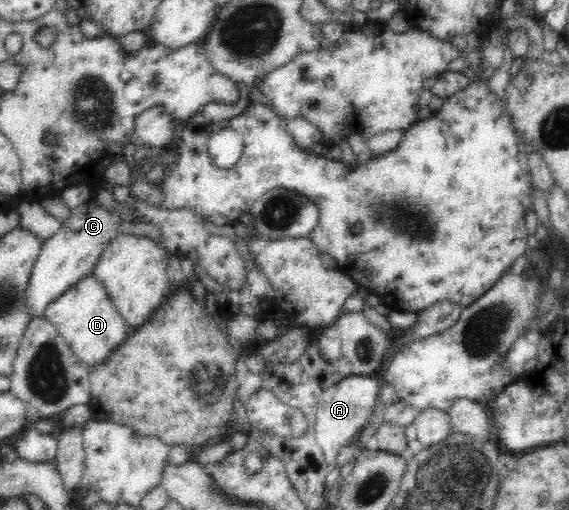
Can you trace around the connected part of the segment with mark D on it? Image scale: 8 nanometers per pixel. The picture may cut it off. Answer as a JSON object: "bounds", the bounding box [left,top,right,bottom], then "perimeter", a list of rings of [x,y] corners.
{"bounds":[44,273,128,368],"perimeter":[[[92,273],[78,280],[63,295],[50,302],[45,310],[44,318],[56,327],[72,353],[80,362],[86,363],[88,368],[103,363],[112,354],[112,350],[120,346],[128,336],[128,328],[106,294],[106,288],[98,283]]]}

